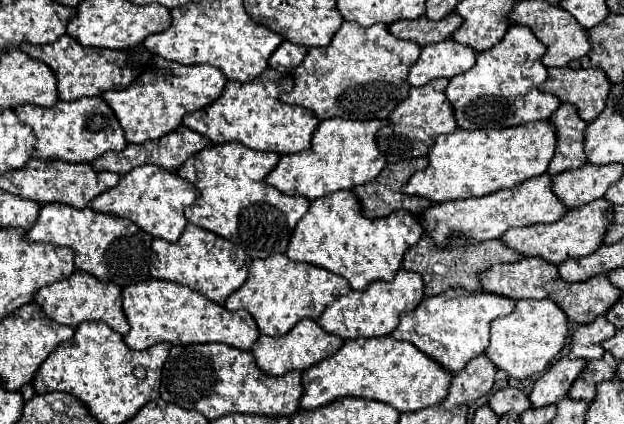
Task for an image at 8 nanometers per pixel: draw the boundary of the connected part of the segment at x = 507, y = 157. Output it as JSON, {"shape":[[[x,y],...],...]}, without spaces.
{"shape":[[[551,121],[523,123],[503,129],[457,129],[449,135],[439,135],[431,153],[429,165],[417,171],[403,187],[405,193],[427,197],[437,203],[483,197],[499,189],[509,189],[525,179],[547,171],[557,147],[557,133]]]}

